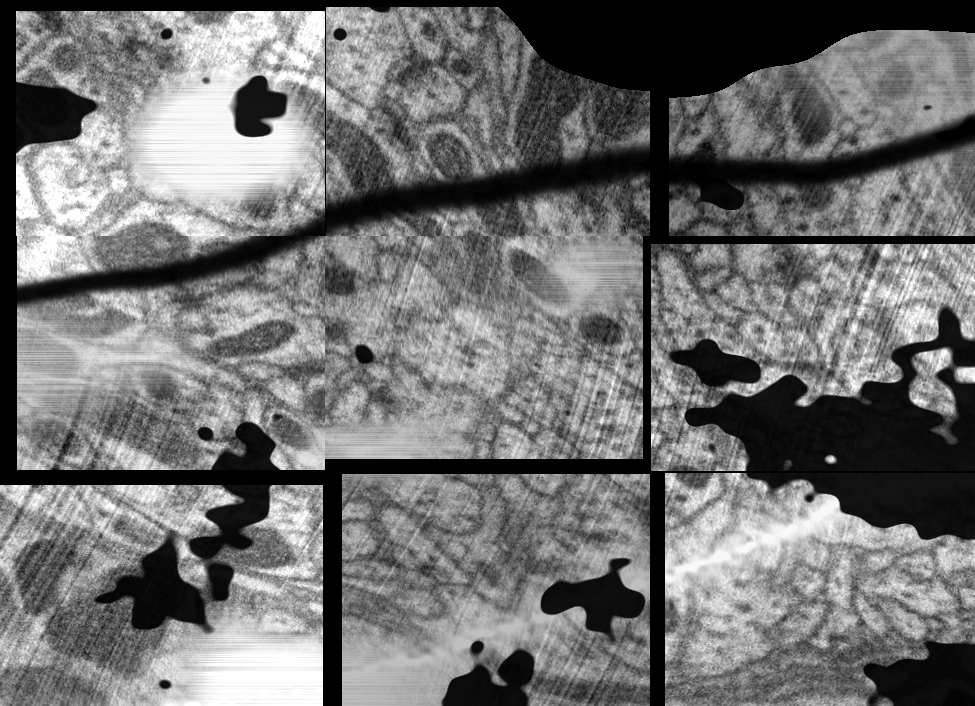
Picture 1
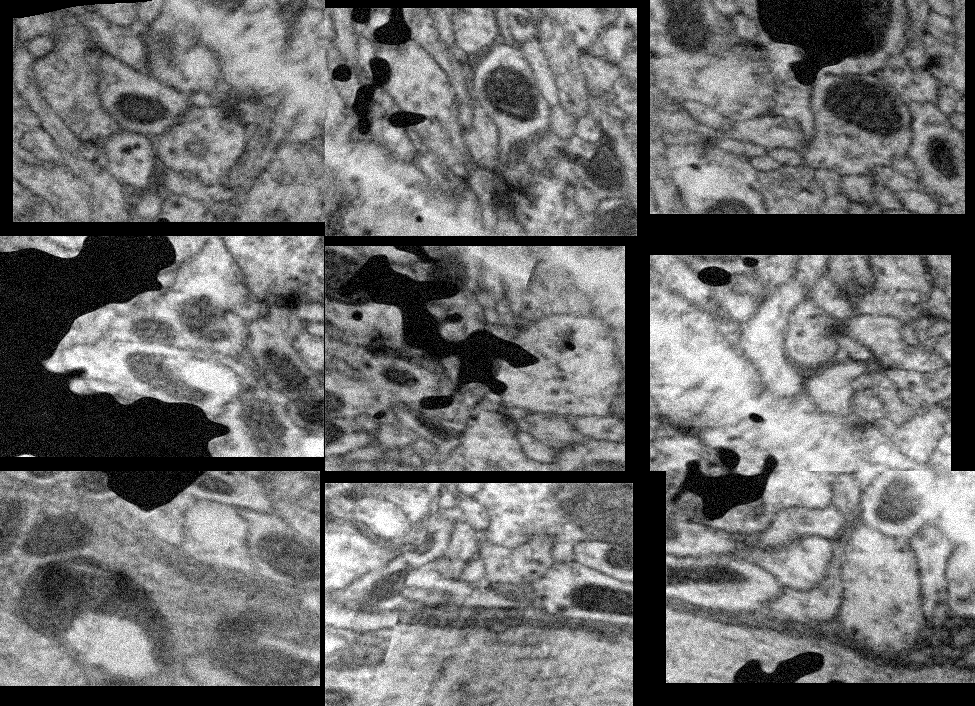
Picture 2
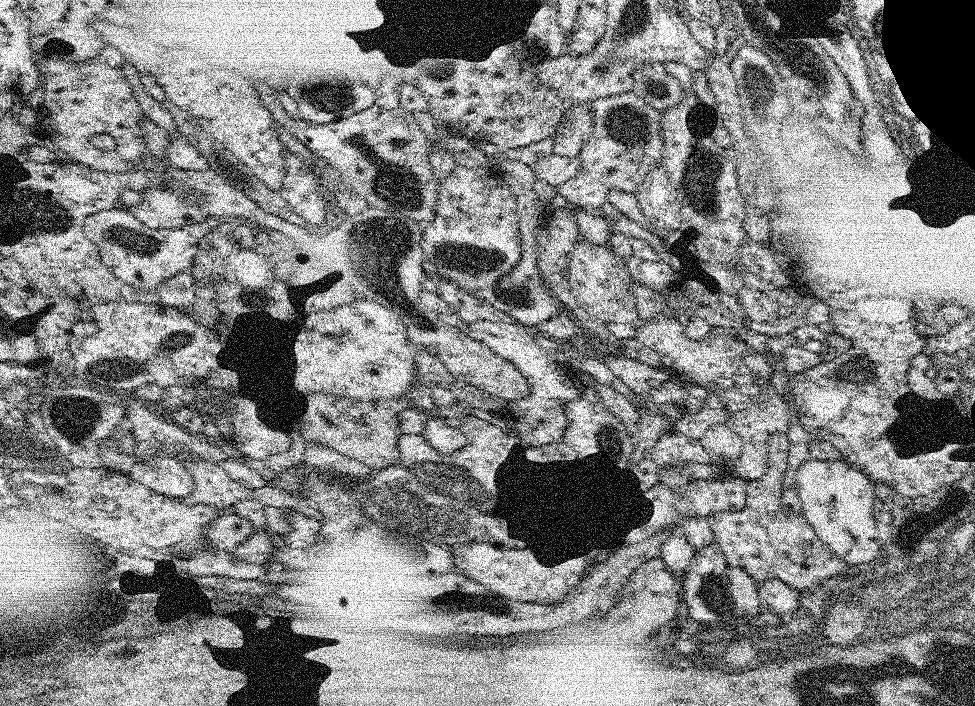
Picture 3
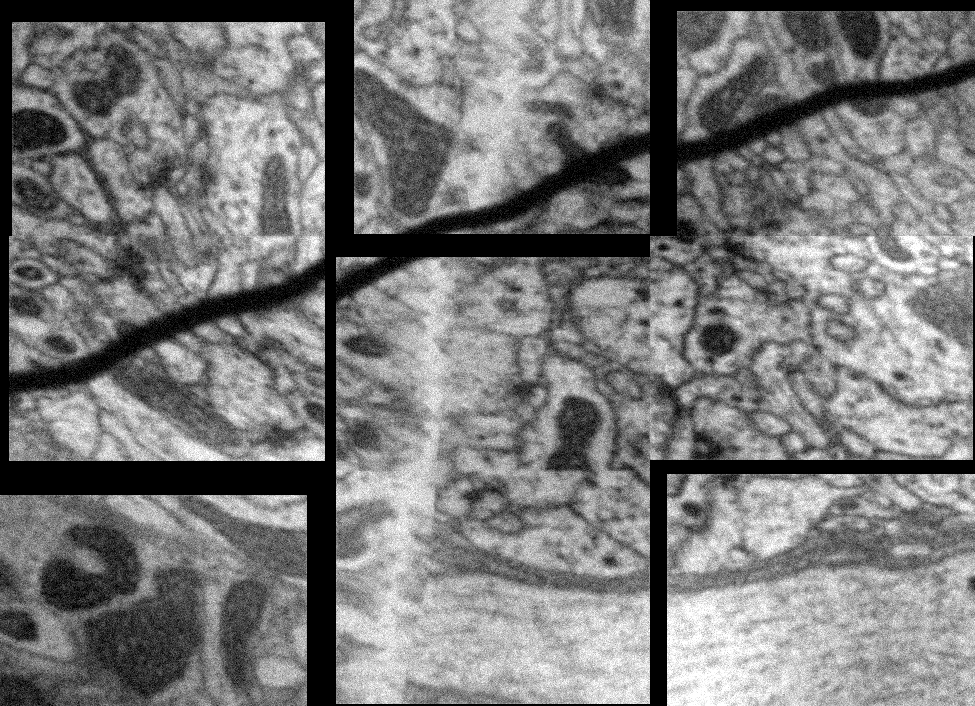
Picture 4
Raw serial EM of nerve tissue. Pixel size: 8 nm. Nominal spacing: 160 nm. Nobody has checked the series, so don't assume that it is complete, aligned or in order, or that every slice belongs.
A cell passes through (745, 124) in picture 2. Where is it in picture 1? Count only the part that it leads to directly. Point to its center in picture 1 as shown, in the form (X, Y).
(679, 213)

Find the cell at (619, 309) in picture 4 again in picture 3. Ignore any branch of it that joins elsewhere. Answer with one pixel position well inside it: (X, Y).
(539, 421)

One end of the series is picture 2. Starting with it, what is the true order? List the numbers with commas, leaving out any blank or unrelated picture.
2, 3, 1, 4

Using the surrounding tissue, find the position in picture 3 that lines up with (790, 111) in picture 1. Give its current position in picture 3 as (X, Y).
(653, 7)

